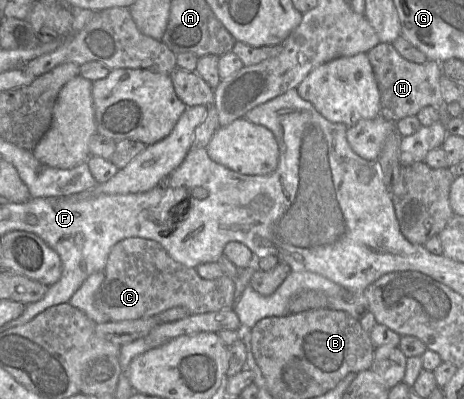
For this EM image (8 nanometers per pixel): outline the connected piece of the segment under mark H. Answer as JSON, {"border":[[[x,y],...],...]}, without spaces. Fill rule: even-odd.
{"border":[[[380,42],[367,52],[368,59],[373,69],[374,77],[379,90],[380,116],[393,123],[407,116],[416,116],[426,106],[439,108],[444,106],[440,77],[442,75],[441,64],[433,60],[424,63],[415,63],[402,57],[391,43]]]}

